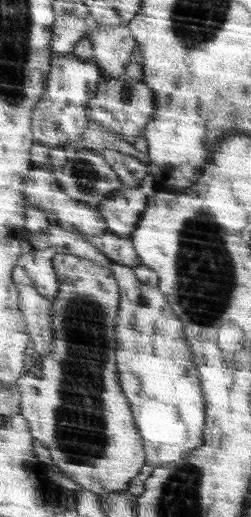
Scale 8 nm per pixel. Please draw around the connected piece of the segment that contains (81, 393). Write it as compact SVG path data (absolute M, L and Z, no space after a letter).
M59 255L55 257L61 291L53 300L51 309L56 339L54 350L43 358L42 377L30 372L23 375L17 383L21 395L20 414L31 424L36 439L50 450L53 463L61 473L78 481L85 490L91 490L104 499L113 492L130 489L135 477L142 473L148 463L143 435L137 427L134 407L121 387L119 379L119 314L122 309L122 287L114 269L97 262L87 261L77 255Z

